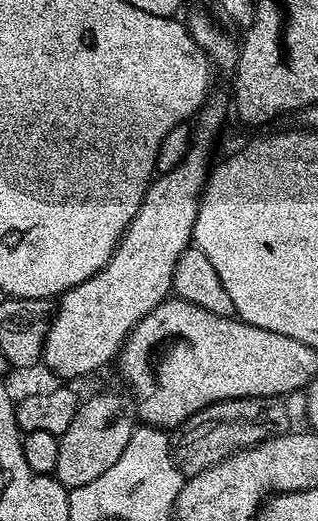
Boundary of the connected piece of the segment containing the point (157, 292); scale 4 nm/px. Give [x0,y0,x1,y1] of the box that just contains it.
[42,97,224,380]

